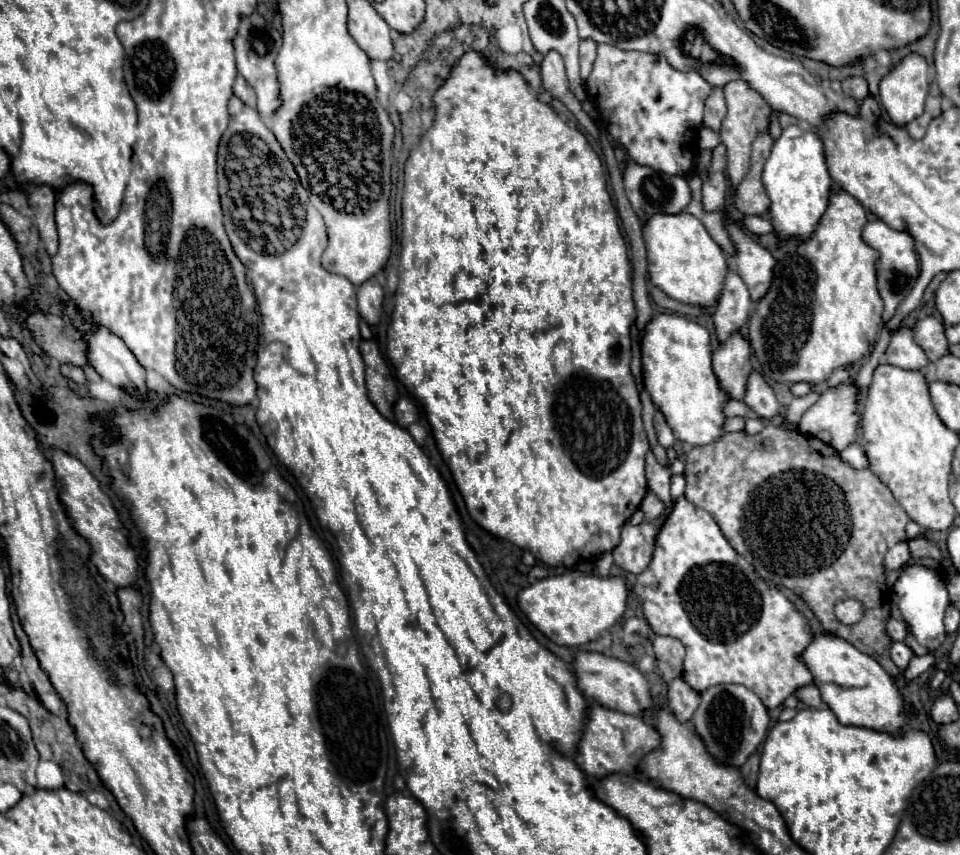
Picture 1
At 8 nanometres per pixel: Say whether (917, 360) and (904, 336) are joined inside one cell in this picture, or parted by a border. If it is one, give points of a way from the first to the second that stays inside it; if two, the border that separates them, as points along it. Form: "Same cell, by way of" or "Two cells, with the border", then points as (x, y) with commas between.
Same cell, by way of (907, 349)

